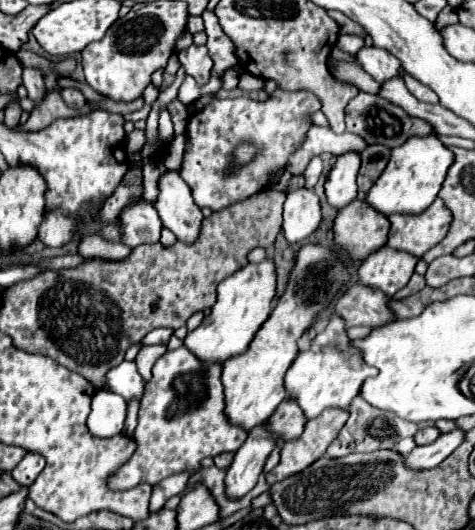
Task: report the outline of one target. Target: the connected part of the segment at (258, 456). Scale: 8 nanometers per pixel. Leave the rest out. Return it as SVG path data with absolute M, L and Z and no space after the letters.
M258 425L256 429L252 429L252 433L248 433L248 439L236 451L236 457L226 471L224 483L226 483L226 497L230 501L238 501L240 497L244 497L248 491L254 489L266 463L266 457L276 443L278 437L266 431L264 425Z

